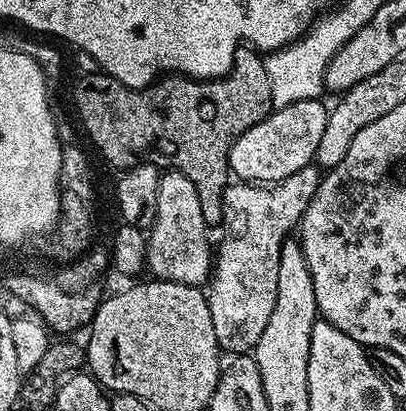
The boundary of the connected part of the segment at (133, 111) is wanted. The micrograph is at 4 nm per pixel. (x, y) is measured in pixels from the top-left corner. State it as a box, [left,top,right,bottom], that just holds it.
[75,45,273,228]

